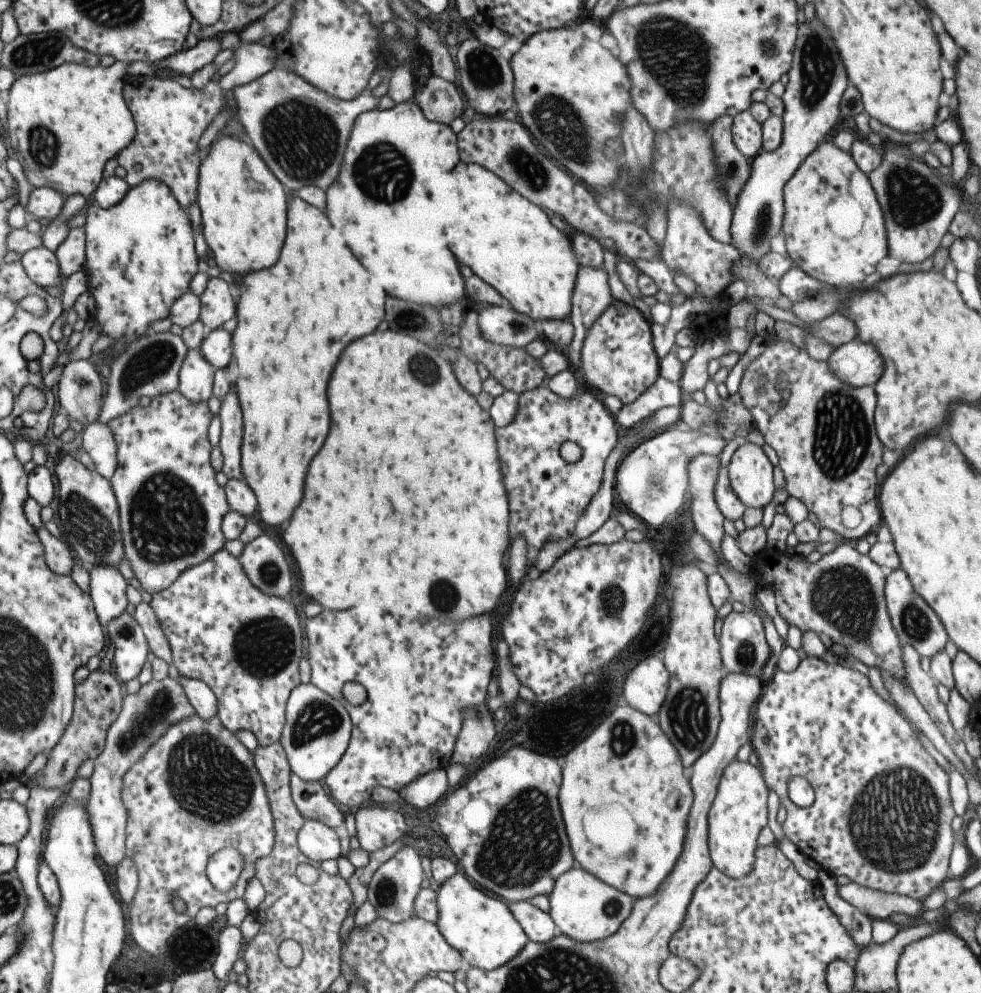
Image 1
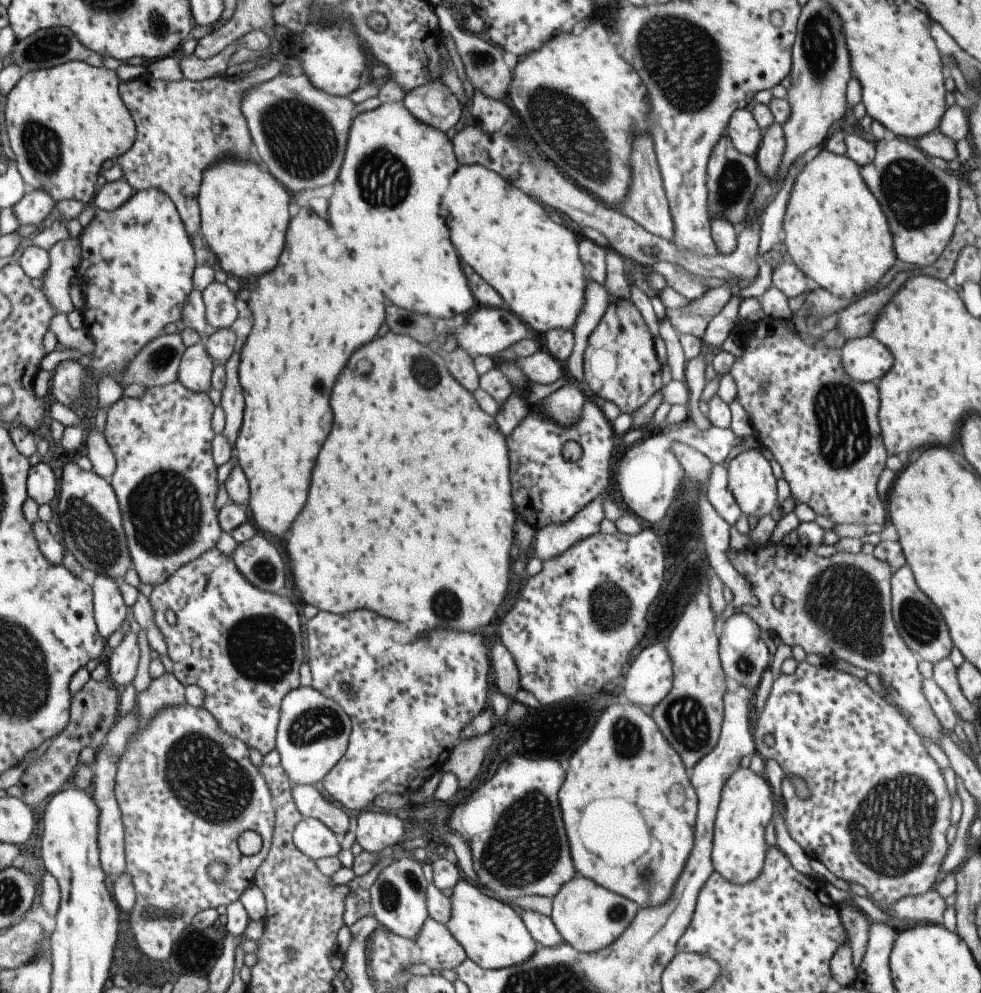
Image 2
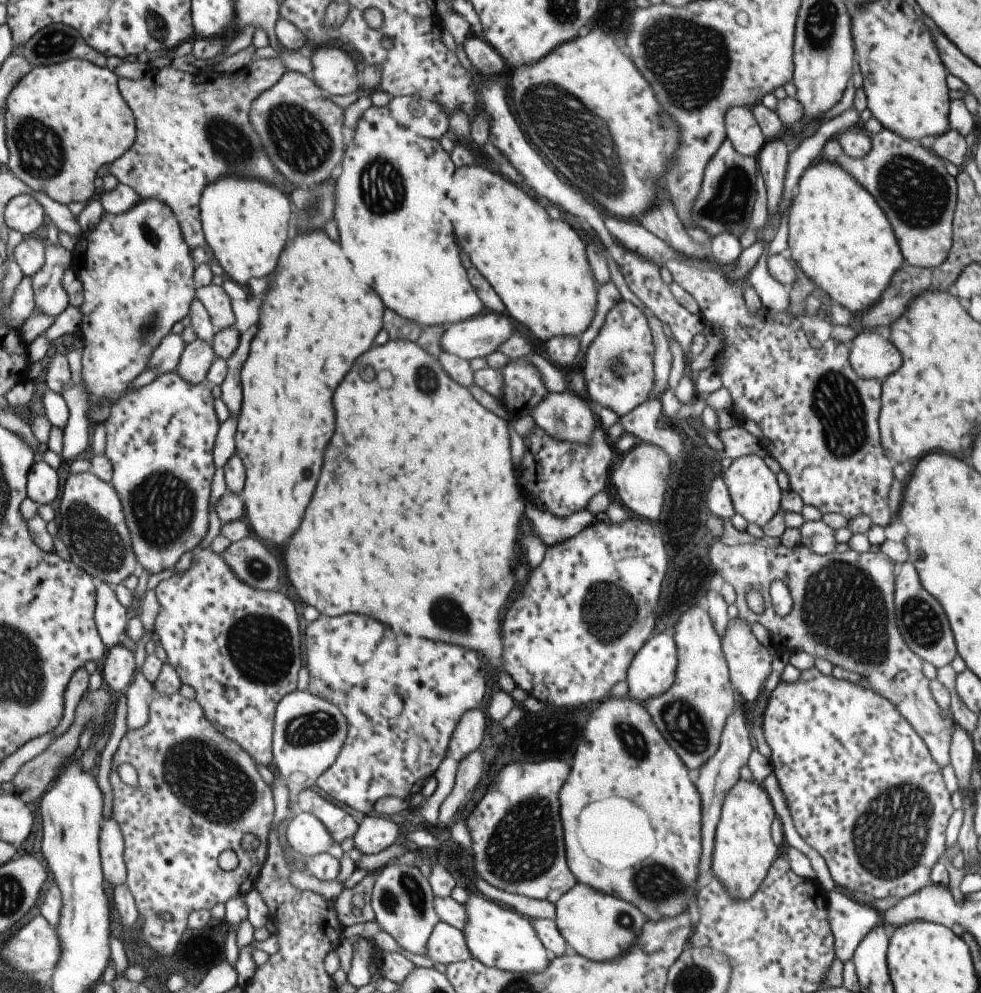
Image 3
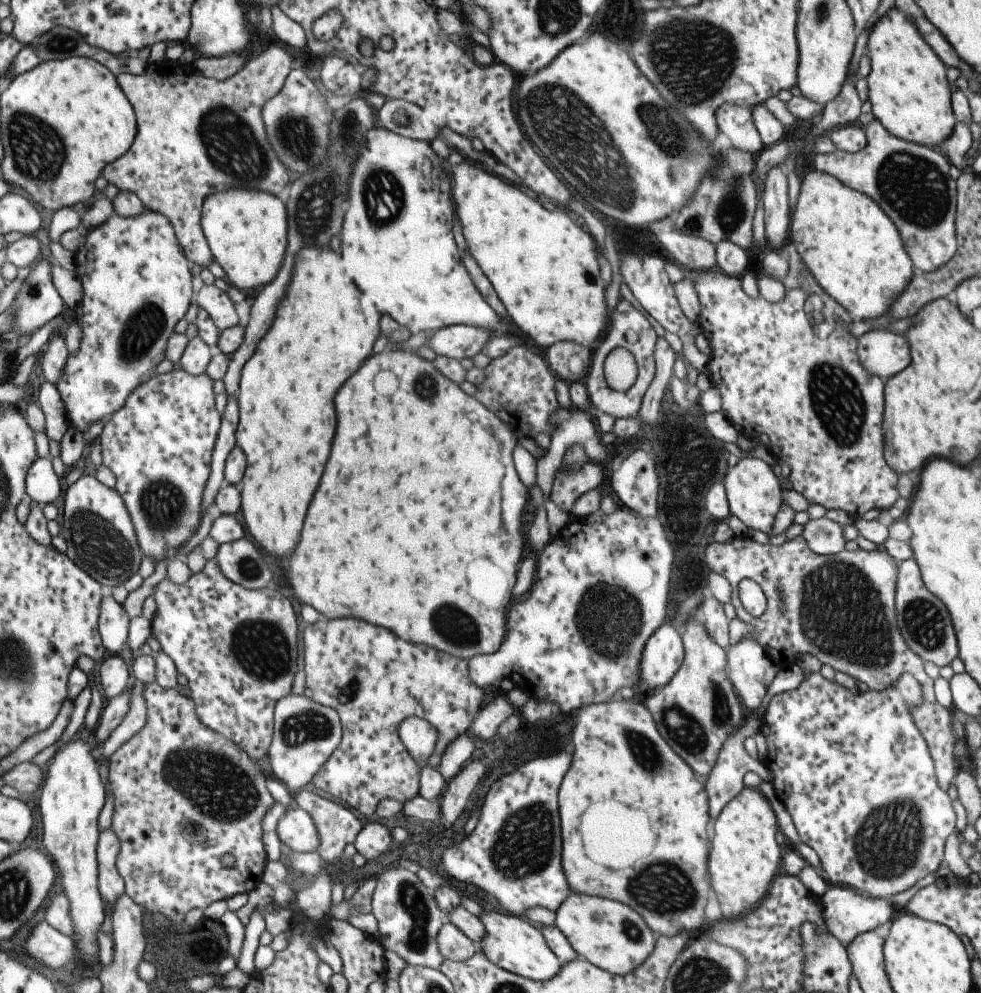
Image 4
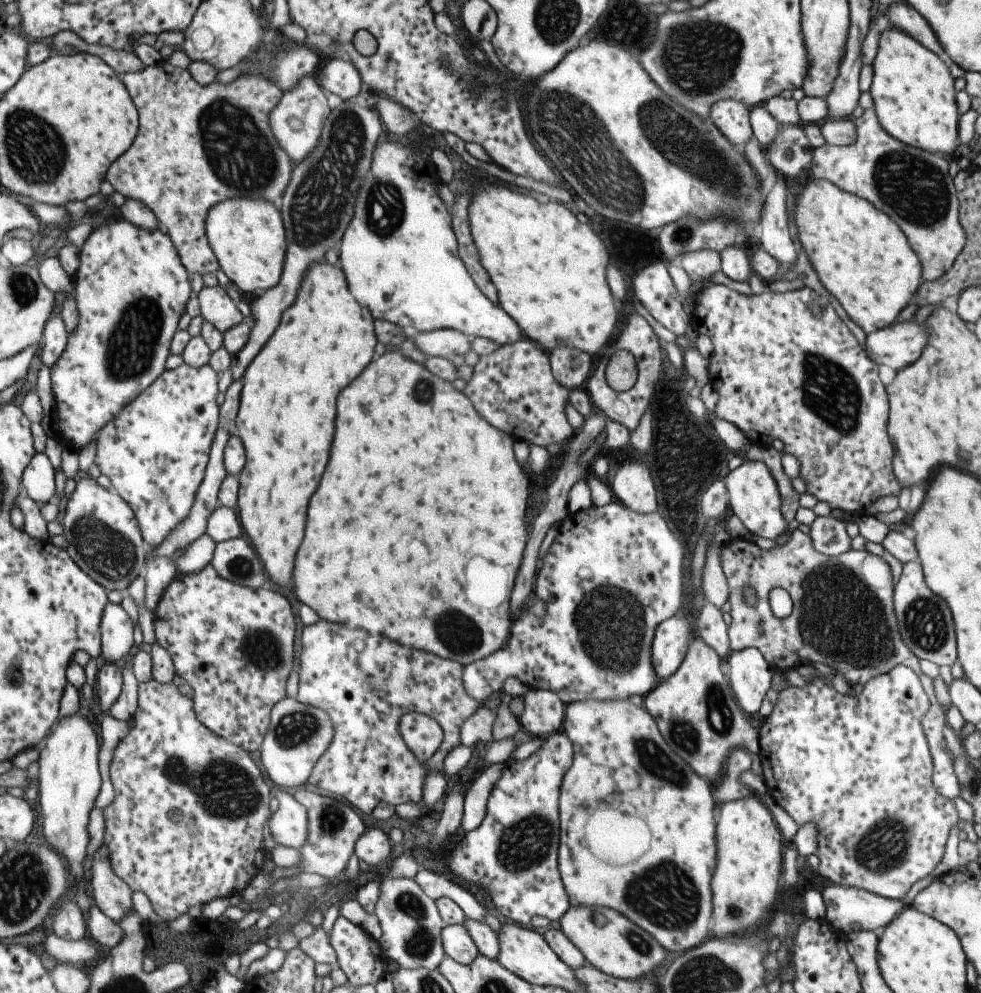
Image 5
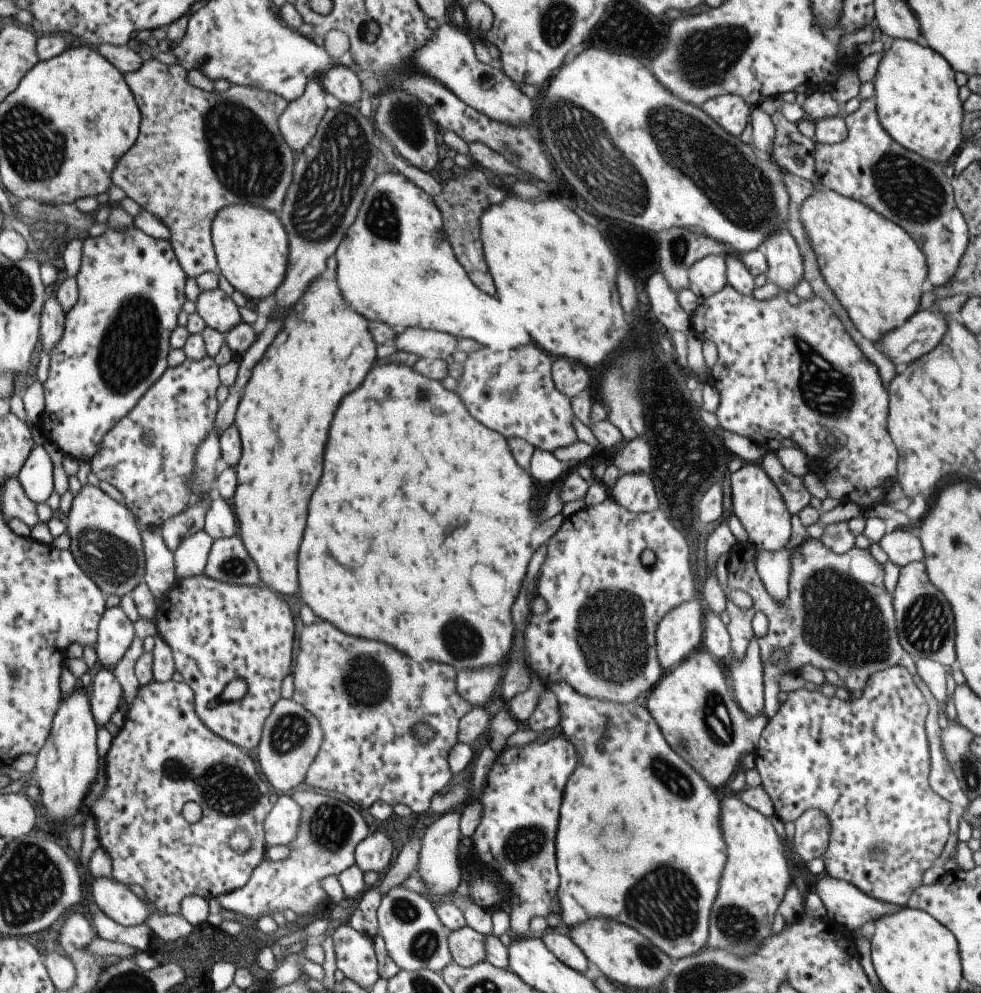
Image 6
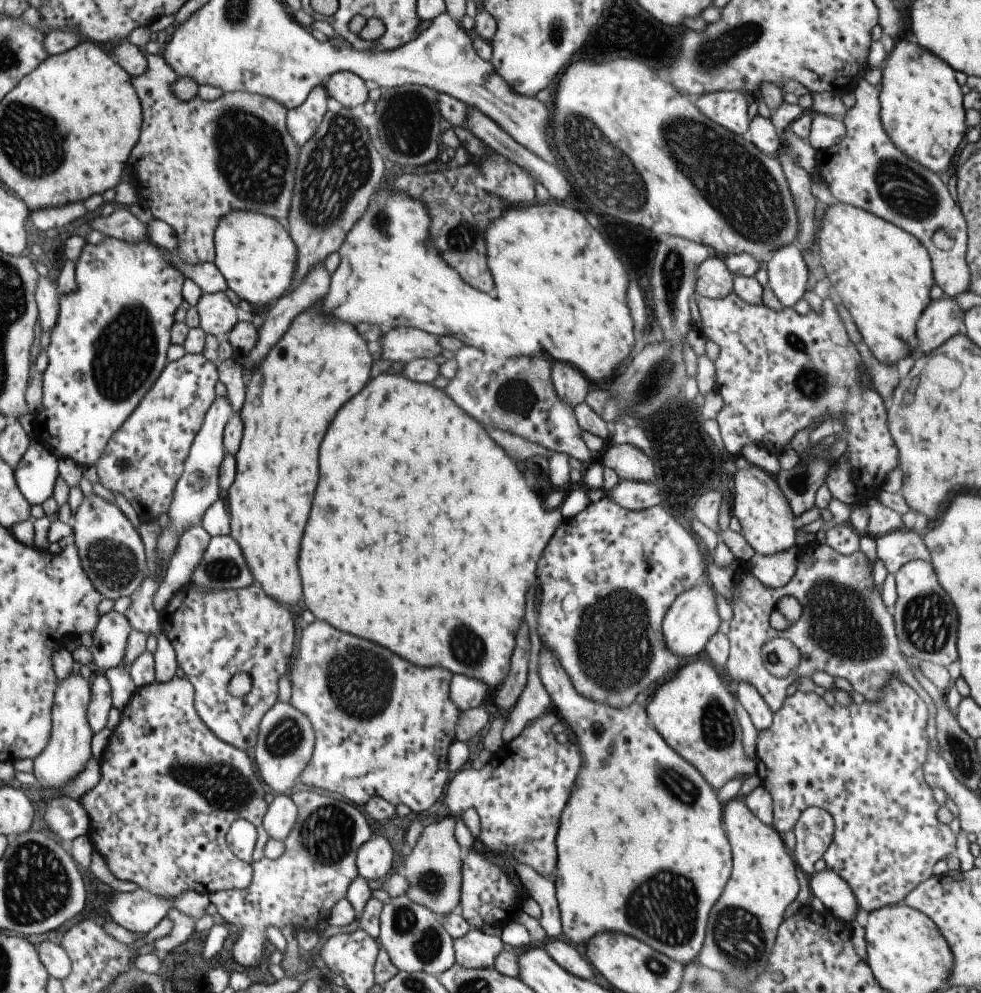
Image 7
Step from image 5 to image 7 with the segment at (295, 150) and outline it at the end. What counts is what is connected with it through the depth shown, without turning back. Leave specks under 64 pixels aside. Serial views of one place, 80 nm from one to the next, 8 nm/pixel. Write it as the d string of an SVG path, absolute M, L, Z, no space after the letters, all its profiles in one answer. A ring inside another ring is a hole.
M315 86L307 94L305 102L293 110L286 110L285 128L297 146L303 146L326 114L328 96L322 86Z

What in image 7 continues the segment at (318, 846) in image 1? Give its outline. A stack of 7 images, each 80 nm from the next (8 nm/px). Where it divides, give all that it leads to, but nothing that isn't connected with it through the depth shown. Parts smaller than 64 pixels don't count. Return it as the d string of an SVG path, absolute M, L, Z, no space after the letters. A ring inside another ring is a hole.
M278 795L267 806L263 814L262 828L273 840L285 840L297 819L295 804L289 797Z

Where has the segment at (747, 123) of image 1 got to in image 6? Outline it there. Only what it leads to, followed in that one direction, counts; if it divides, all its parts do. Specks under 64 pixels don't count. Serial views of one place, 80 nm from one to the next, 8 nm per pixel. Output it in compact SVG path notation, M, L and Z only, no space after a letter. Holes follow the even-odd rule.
M721 95L707 99L701 110L731 136L739 138L750 115L747 103L739 95Z

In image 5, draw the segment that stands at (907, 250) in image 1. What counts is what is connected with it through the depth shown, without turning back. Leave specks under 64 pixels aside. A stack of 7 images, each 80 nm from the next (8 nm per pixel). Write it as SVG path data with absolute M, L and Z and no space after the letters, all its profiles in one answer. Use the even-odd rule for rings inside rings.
M871 108L863 110L863 114L853 122L856 139L850 145L840 147L825 143L813 148L808 168L810 177L829 181L883 211L901 229L917 255L922 280L938 279L952 265L964 243L956 190L947 173L948 163L939 153L930 153L895 140L882 129Z

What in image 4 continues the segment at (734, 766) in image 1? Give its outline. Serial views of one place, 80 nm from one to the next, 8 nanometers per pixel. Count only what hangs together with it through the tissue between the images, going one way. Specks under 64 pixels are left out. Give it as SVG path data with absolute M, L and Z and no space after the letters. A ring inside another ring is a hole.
M744 786L736 797L723 806L711 824L707 865L711 873L710 887L719 904L721 919L730 921L733 917L741 917L743 913L749 913L765 897L766 888L779 870L781 848L773 837L778 824L769 801L757 788Z

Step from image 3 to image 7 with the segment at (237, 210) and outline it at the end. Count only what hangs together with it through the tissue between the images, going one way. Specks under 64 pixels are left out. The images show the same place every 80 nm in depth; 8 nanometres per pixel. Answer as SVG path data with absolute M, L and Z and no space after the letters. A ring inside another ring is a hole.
M249 210L229 212L219 220L213 243L215 268L223 276L226 288L239 300L267 309L270 300L277 300L294 288L297 248L275 219Z

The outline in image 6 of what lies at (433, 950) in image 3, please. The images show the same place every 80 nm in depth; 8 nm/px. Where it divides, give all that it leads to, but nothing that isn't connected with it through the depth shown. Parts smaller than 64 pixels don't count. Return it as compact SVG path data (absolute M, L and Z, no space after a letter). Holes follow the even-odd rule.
M468 925L448 931L446 943L452 962L458 966L471 968L486 957L482 936Z

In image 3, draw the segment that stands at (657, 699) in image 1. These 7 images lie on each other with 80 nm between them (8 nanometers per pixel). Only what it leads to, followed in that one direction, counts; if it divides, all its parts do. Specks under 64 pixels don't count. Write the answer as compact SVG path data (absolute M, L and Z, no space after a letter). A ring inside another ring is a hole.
M660 632L647 639L635 653L626 670L627 698L642 704L669 690L676 671L676 648L671 632Z

